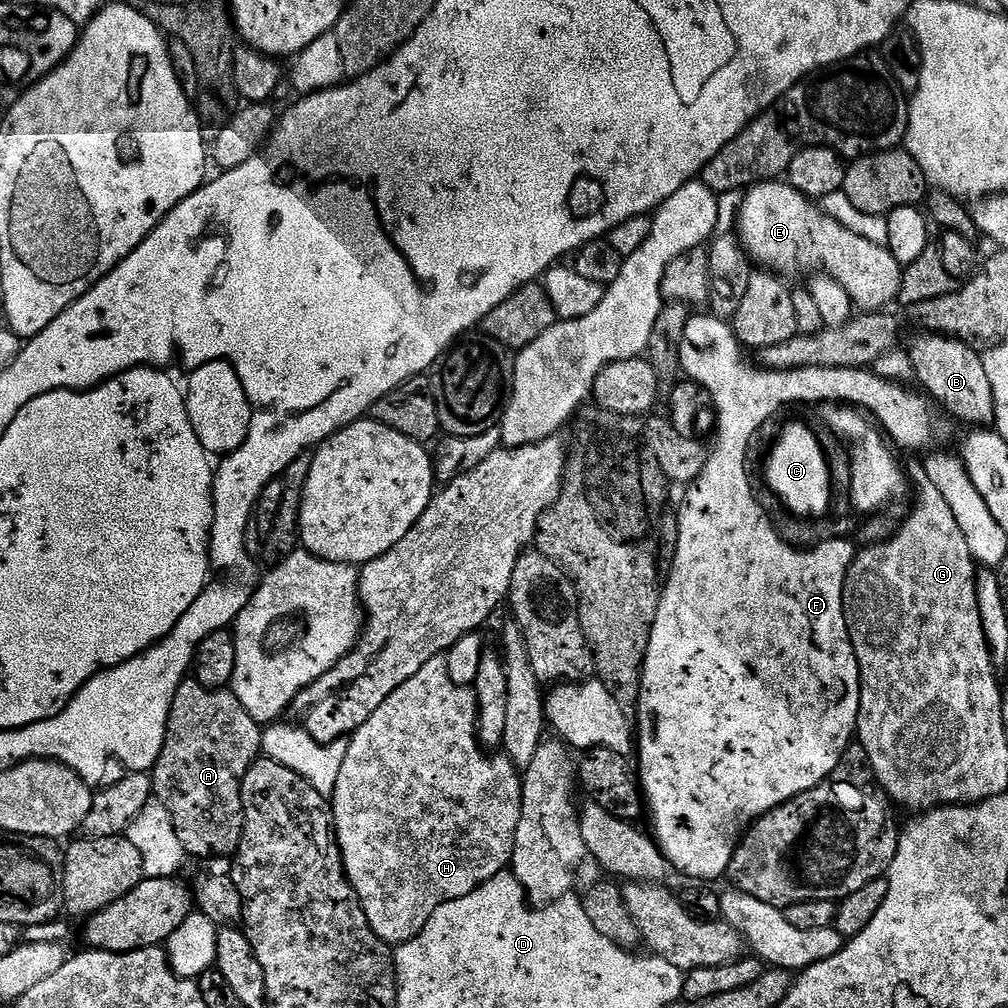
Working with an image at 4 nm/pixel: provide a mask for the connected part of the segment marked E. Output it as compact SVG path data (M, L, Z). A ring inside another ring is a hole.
M787 182L753 184L747 189L735 231L749 260L761 269L784 278L819 270L825 276L833 276L850 294L853 305L865 313L887 309L887 304L899 297L902 266L894 254L886 246L875 245L842 226Z

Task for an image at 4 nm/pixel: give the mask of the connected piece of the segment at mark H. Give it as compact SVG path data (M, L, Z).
M444 654L430 658L430 662L426 662L426 666L418 670L418 674L414 674L414 678L395 688L390 698L386 698L386 702L382 702L382 706L378 706L378 710L374 710L374 714L370 714L370 718L366 718L366 722L362 722L362 726L348 740L346 758L342 761L337 785L330 797L330 815L336 833L336 844L340 848L344 863L344 872L356 891L356 897L360 900L374 934L378 934L383 944L399 946L410 942L420 933L422 926L430 922L430 914L434 914L438 906L454 902L454 898L466 898L466 894L470 894L511 865L518 818L522 814L522 776L507 756L484 755L488 754L478 739L476 693L471 687L453 682L448 673L448 657Z

